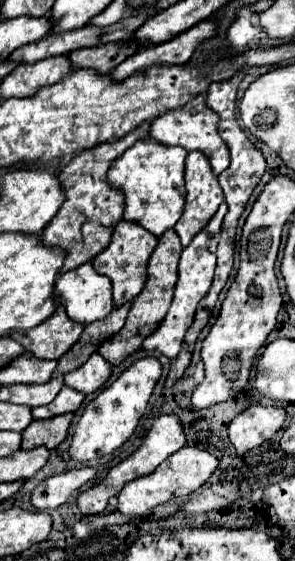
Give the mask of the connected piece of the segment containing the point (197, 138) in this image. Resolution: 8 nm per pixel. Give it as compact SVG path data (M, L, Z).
M217 113L179 115L179 127L171 127L171 131L151 131L151 139L169 147L179 145L185 151L201 151L209 159L213 173L219 175L229 167L229 151L217 133L217 123Z

